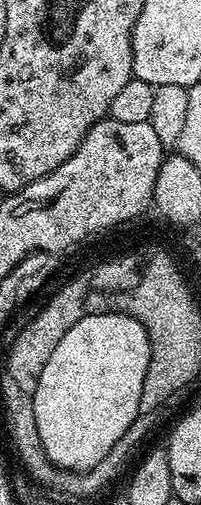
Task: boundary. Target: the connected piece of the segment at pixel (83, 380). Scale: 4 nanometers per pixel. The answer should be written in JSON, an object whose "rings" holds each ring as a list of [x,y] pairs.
{"rings":[[[119,311],[85,313],[77,323],[70,325],[66,337],[62,337],[54,353],[50,353],[42,377],[38,377],[30,391],[42,447],[54,467],[88,472],[107,454],[117,450],[119,443],[116,442],[127,436],[131,423],[141,414],[146,369],[151,360],[152,342],[148,331],[133,315],[121,315]]]}

